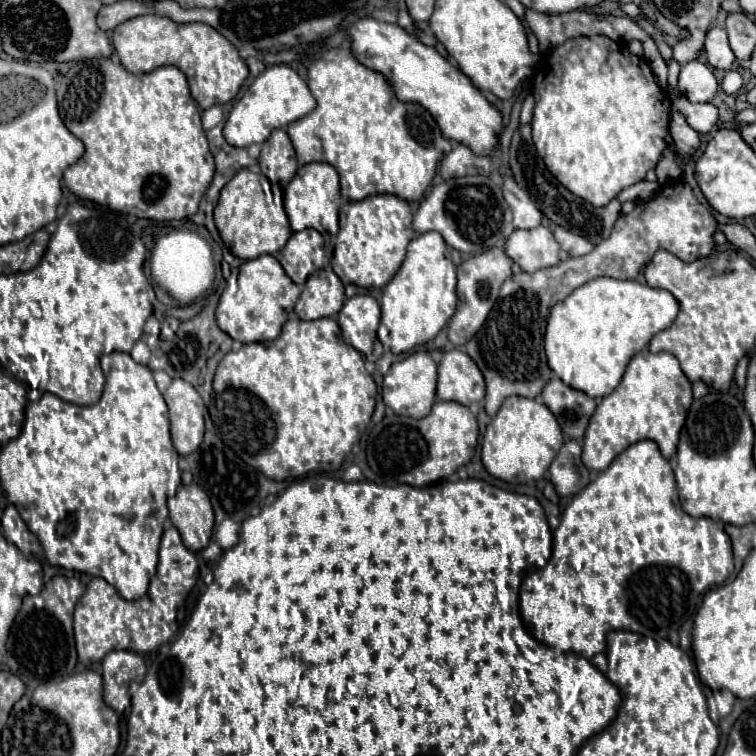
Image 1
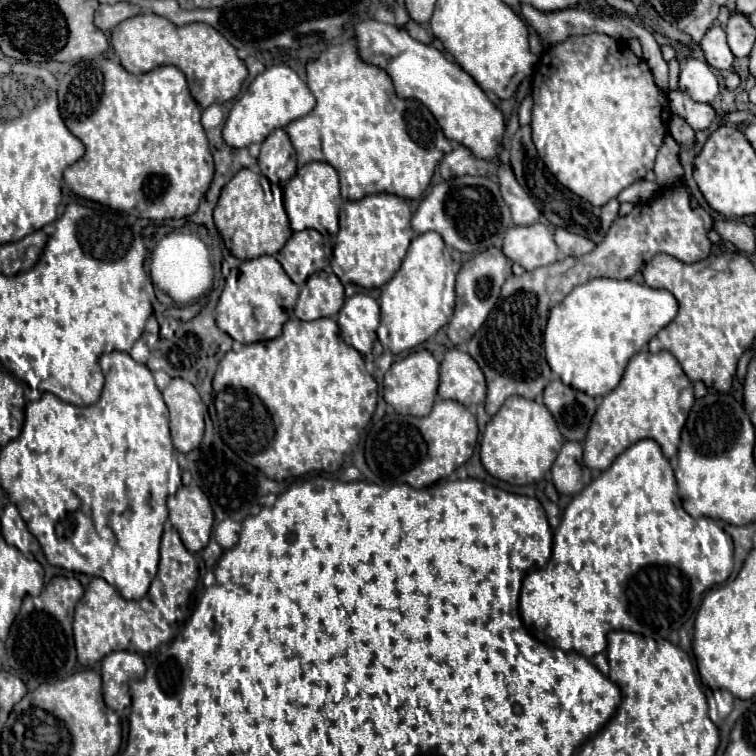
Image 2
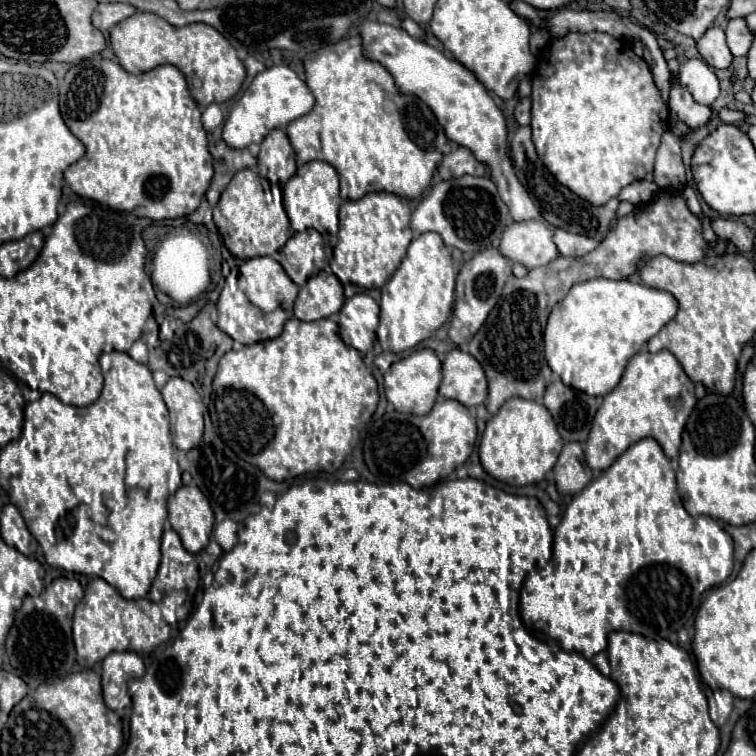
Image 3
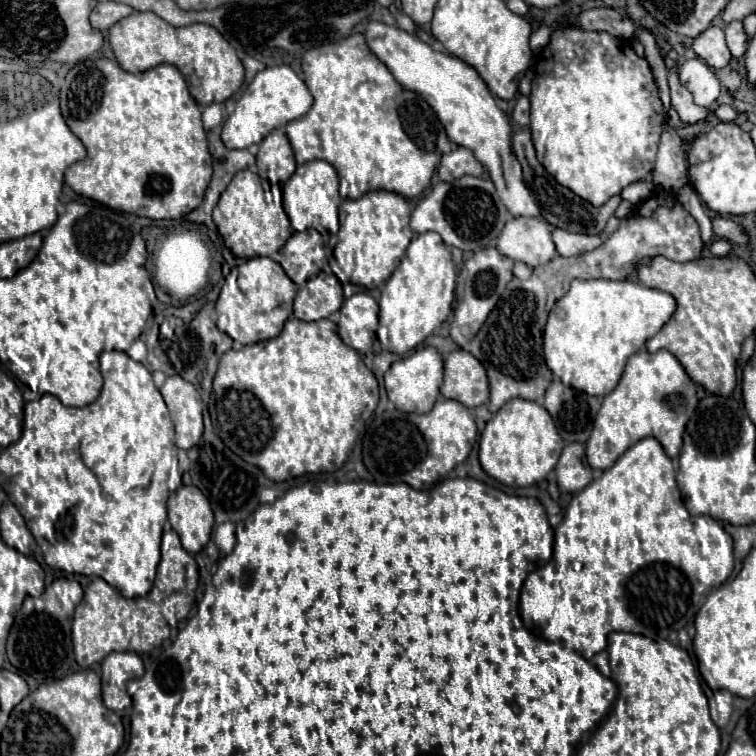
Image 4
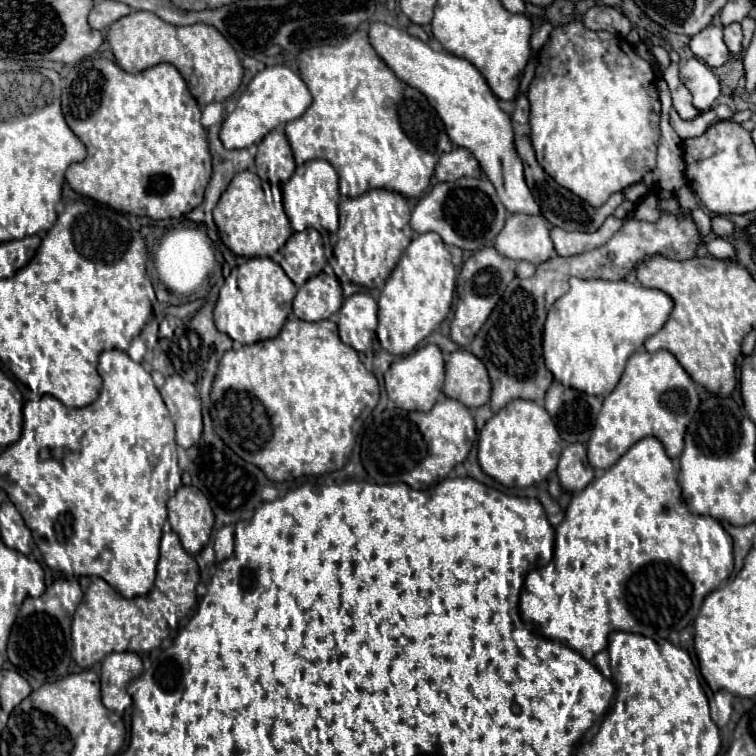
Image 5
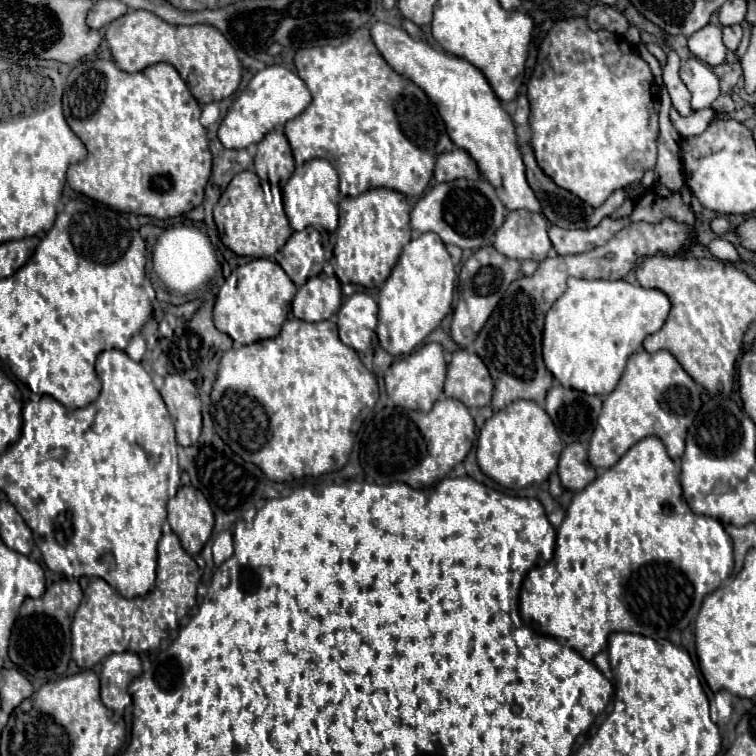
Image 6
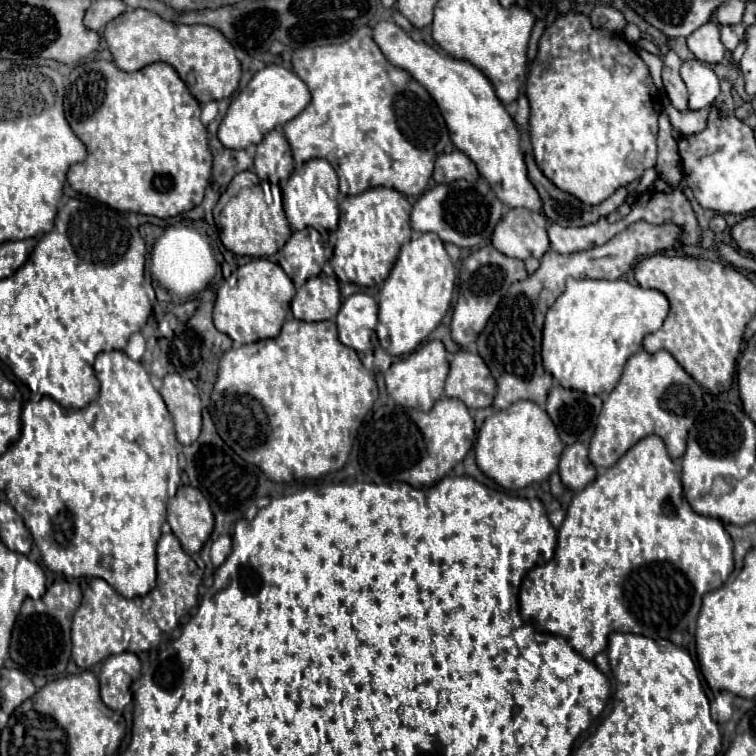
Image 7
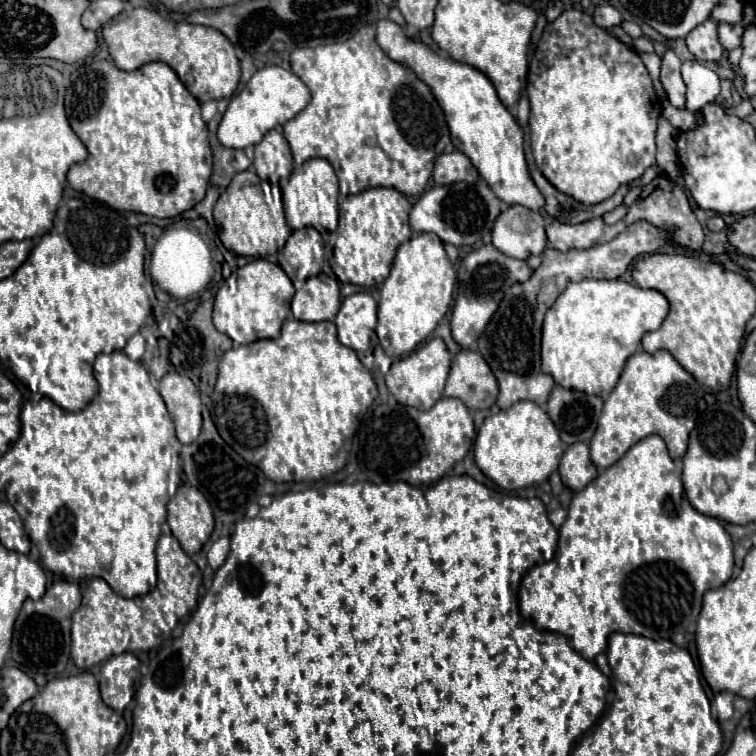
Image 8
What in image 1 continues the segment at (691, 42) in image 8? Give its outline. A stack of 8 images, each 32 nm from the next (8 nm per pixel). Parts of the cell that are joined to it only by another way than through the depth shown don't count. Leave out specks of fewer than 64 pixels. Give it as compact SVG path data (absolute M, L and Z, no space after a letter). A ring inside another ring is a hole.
M710 28L706 32L704 40L704 52L708 58L708 64L718 68L718 70L728 70L734 62L734 52L730 50L728 44L728 34L724 28Z

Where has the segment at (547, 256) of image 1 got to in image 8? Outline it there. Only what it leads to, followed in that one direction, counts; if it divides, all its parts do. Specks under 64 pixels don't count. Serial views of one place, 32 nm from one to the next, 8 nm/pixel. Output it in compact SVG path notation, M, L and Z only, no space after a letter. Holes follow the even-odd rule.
M510 206L496 218L492 244L506 256L520 260L526 260L532 254L542 254L546 246L544 218L524 206Z

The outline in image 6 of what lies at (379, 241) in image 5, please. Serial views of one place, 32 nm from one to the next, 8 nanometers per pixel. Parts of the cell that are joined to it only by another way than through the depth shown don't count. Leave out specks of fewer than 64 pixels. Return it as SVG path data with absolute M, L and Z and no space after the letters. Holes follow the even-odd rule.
M372 188L360 196L340 200L340 224L330 264L342 283L380 288L390 276L402 248L412 240L410 204L404 194L388 188Z

